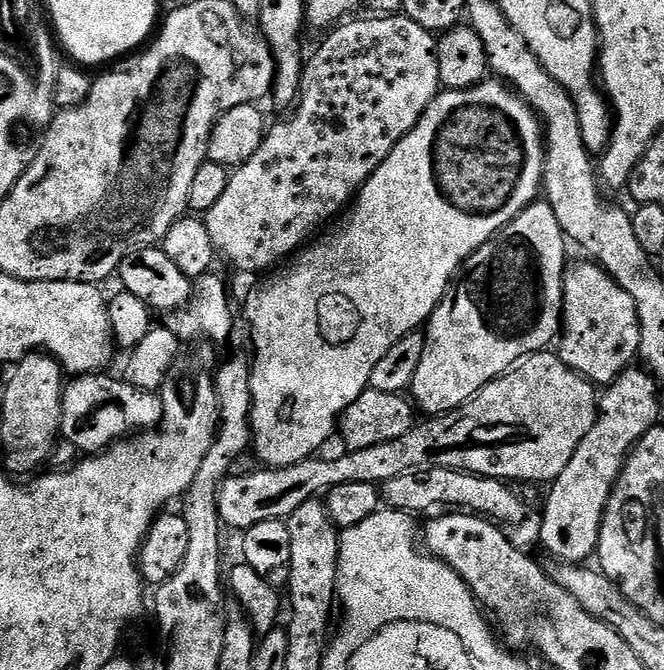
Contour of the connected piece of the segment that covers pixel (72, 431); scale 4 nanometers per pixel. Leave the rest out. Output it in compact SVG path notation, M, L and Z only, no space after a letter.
M89 374L69 379L64 386L62 398L62 418L60 419L60 436L80 454L99 454L112 447L118 440L131 437L137 430L148 430L160 416L162 400L155 391L138 389L123 378L115 380L108 374Z

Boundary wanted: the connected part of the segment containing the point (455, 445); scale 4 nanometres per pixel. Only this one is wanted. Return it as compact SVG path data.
M555 351L534 352L532 355L524 357L511 372L505 372L497 380L487 384L473 400L468 401L461 408L455 408L452 412L444 413L443 416L433 416L417 423L416 427L409 430L406 434L402 434L402 438L394 438L394 442L382 442L379 446L366 446L366 450L354 450L353 452L344 450L341 451L341 456L336 456L333 460L313 458L298 462L294 466L286 466L285 468L260 466L257 467L257 472L244 472L241 476L236 476L237 474L229 475L228 479L220 485L220 497L218 498L220 522L225 529L239 528L239 530L245 530L254 526L255 523L267 522L271 519L287 521L288 516L294 514L294 510L298 510L298 506L302 506L302 502L310 502L317 499L321 494L327 493L329 488L342 486L346 482L366 482L367 484L379 486L385 484L390 478L398 478L398 474L406 474L406 470L414 470L415 468L453 468L459 472L472 472L475 476L489 476L495 480L505 482L525 480L528 484L545 483L544 485L547 485L549 482L556 480L558 474L562 474L562 470L566 470L566 465L570 463L570 458L574 458L574 450L578 450L578 442L582 442L582 438L586 438L586 434L590 431L590 426L594 426L597 407L598 392L592 381L587 380L584 376L579 376L570 366L566 366L566 362L562 362Z

